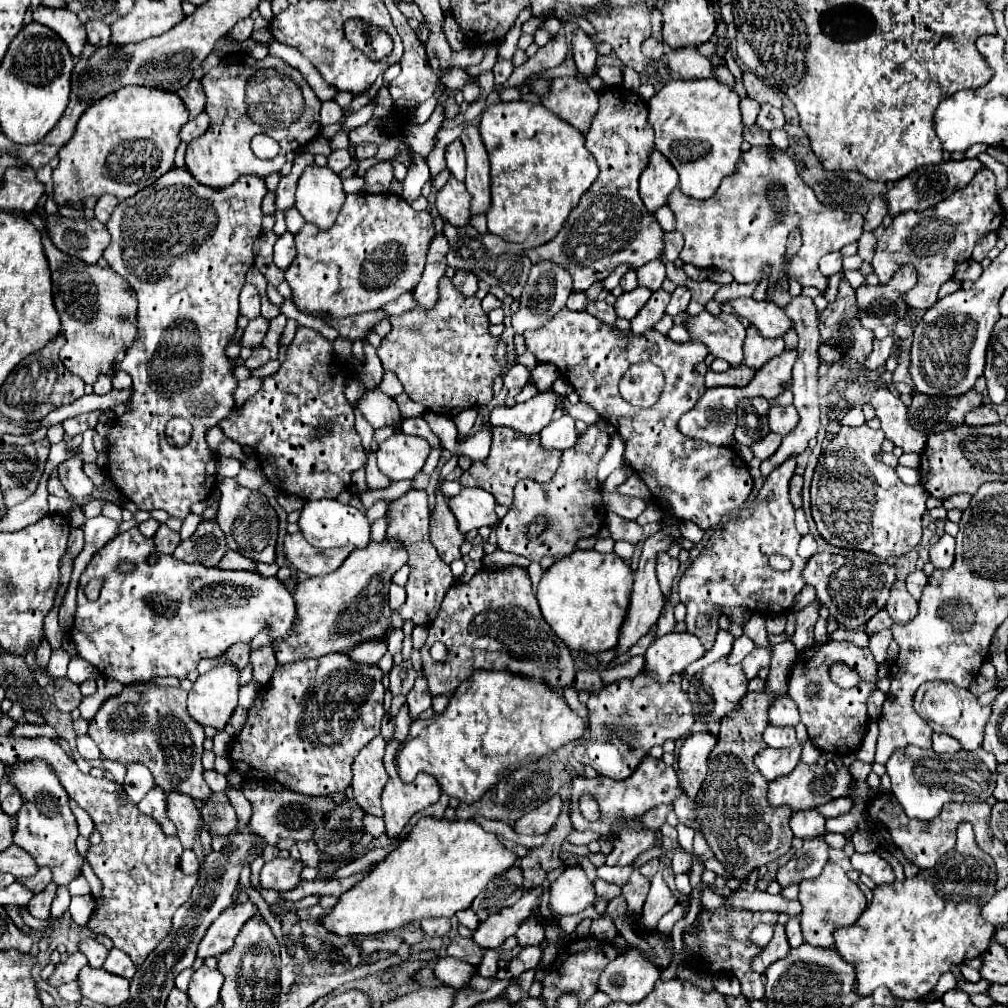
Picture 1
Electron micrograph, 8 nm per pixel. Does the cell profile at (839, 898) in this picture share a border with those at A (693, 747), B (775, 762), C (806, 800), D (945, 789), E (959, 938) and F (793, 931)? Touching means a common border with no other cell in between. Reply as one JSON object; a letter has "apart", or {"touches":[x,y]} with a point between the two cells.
{"A":"apart","B":"apart","C":"apart","D":"apart","E":{"touches":[846,925]},"F":{"touches":[800,929]}}

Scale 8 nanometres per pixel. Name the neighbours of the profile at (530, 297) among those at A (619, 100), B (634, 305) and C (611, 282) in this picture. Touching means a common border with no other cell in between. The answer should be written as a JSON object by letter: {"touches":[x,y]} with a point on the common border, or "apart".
{"A":{"touches":[560,266]},"B":"apart","C":"apart"}

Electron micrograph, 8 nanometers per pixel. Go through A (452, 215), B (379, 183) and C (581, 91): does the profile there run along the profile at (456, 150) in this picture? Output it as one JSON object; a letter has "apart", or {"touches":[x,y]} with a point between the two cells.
{"A":{"touches":[457,180]},"B":"apart","C":"apart"}

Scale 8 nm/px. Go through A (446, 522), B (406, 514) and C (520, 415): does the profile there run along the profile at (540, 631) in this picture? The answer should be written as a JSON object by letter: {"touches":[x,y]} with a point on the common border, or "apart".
{"A":"apart","B":{"touches":[440,604]},"C":"apart"}

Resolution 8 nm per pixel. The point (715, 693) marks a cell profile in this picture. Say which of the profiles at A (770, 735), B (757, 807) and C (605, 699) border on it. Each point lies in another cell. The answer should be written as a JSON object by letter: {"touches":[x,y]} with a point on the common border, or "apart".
{"A":"apart","B":{"touches":[728,712]},"C":{"touches":[692,707]}}

